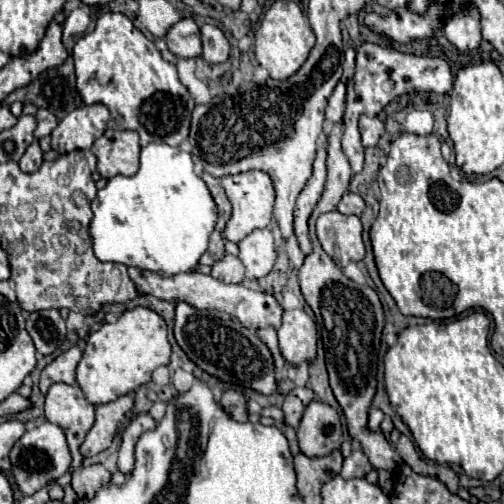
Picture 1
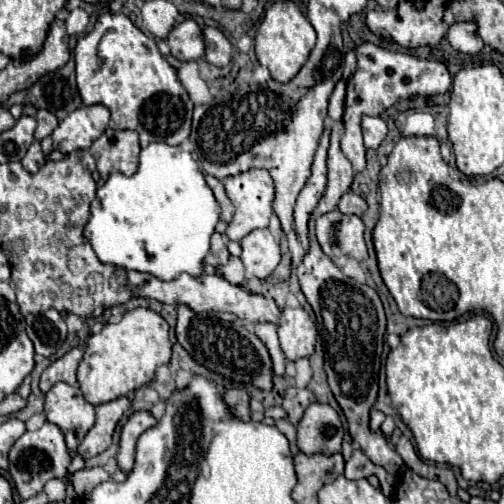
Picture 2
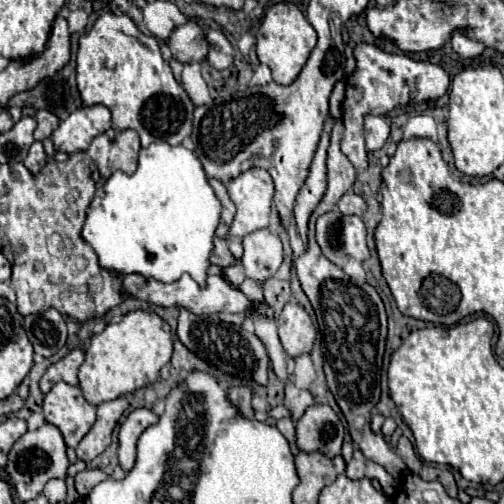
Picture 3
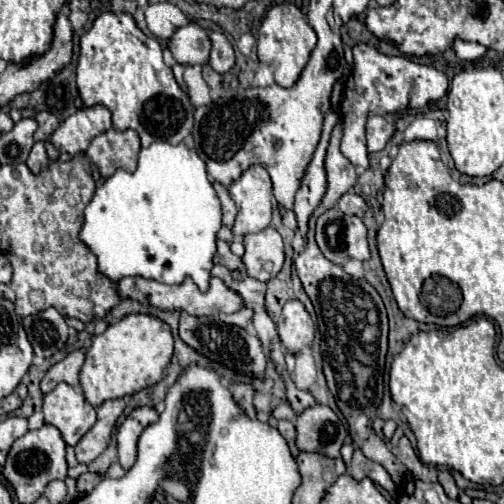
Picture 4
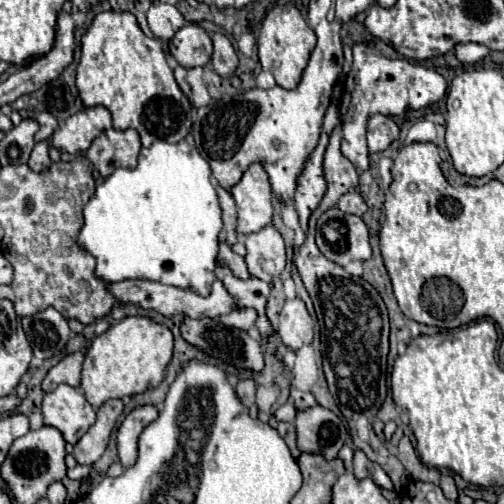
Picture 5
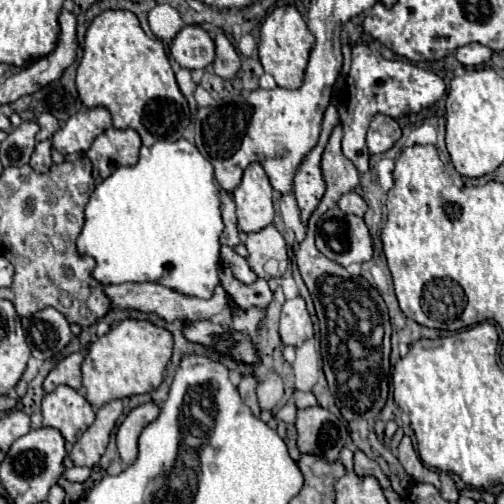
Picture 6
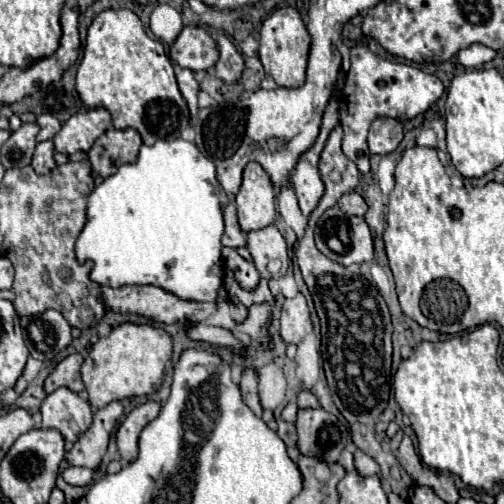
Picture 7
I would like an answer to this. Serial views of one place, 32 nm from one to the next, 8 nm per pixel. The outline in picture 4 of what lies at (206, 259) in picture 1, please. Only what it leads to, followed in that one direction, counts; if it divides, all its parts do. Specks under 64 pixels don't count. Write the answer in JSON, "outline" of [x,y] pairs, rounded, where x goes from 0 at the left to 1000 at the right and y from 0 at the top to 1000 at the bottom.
{"outline":[[[433,476],[429,480],[429,488],[433,488],[433,496],[429,496],[429,504],[425,504],[425,524],[440,524],[440,528],[448,528],[448,532],[476,532],[476,540],[484,544],[484,528],[480,528],[480,516],[472,512],[472,508],[464,508],[460,500],[456,500],[456,492],[452,492],[452,480],[440,480],[440,476]]]}

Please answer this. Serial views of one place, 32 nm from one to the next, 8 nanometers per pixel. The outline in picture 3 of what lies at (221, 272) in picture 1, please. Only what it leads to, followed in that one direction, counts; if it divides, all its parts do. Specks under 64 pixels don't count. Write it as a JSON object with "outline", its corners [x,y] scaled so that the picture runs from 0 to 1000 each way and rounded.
{"outline":[[[468,516],[464,524],[448,528],[448,532],[444,532],[444,552],[456,556],[464,567],[480,563],[480,560],[484,560],[484,528],[480,528],[480,520]]]}

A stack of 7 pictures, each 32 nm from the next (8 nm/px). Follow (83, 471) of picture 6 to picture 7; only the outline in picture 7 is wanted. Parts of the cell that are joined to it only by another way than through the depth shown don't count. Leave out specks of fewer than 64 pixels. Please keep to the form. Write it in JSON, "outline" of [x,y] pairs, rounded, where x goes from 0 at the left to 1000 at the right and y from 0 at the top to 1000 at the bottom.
{"outline":[[[131,929],[127,933],[127,952],[135,960],[151,960],[151,964],[171,964],[183,952],[183,933],[179,929]]]}

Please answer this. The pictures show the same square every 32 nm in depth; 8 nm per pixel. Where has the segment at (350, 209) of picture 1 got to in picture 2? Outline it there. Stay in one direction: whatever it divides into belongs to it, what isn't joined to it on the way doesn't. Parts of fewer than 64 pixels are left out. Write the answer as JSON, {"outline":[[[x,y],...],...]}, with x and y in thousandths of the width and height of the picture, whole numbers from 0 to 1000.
{"outline":[[[687,381],[679,389],[679,397],[671,401],[671,417],[679,425],[706,425],[706,429],[718,429],[722,417],[726,417],[726,401],[718,389],[702,385],[702,381]]]}

